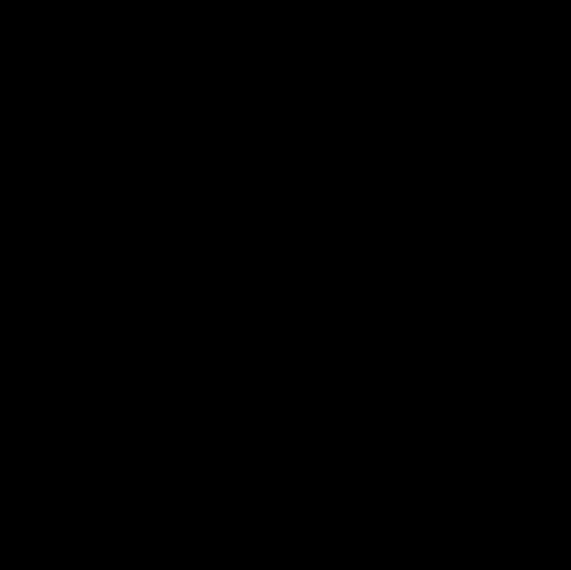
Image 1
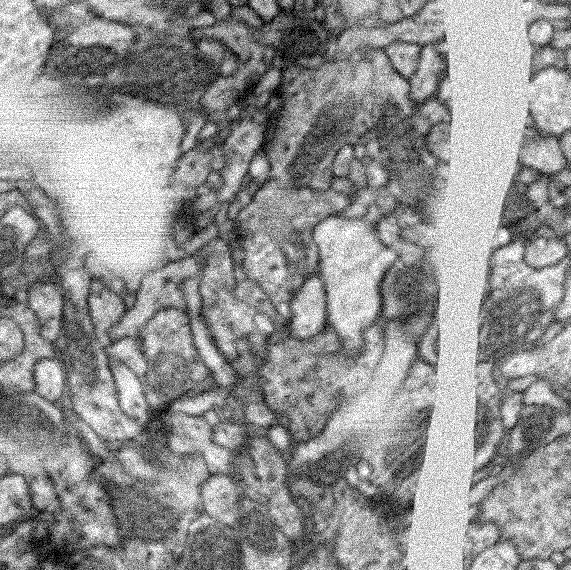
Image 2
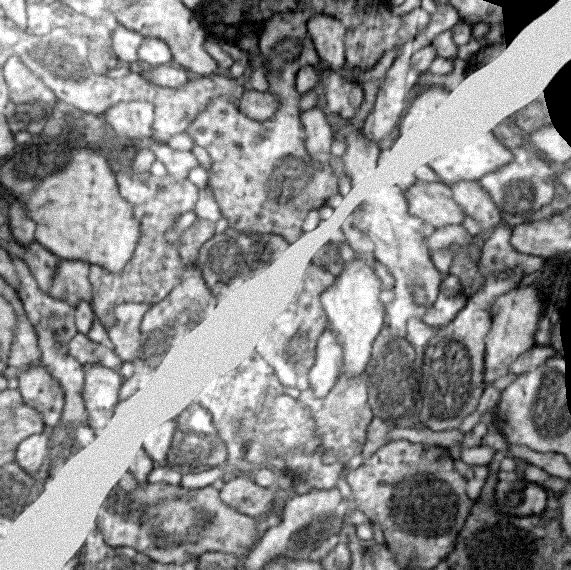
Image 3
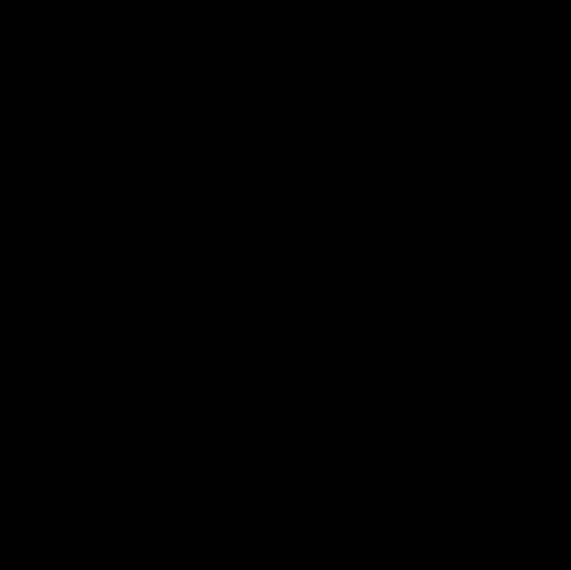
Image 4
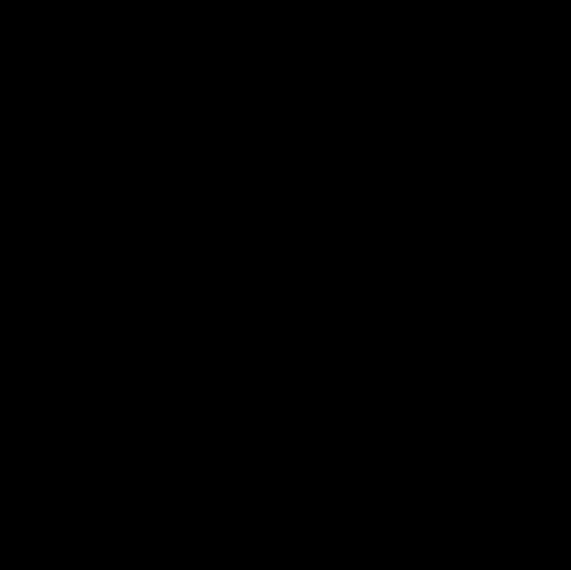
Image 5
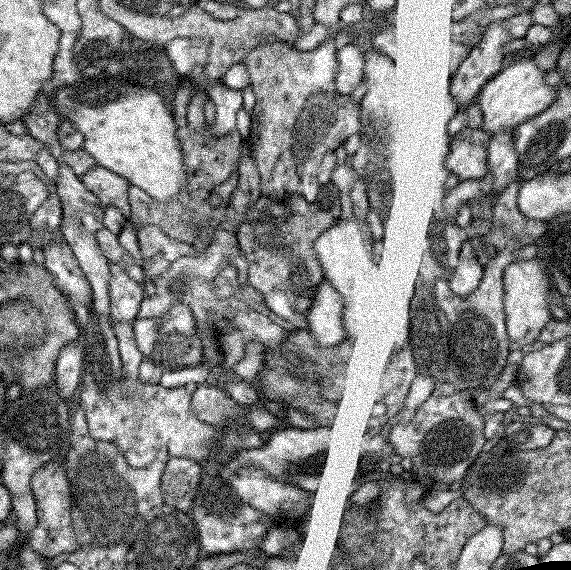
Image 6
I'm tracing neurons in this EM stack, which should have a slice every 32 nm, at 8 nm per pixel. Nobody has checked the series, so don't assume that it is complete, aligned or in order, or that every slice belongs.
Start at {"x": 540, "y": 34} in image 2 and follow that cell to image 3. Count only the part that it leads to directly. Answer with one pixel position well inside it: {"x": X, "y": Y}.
{"x": 422, "y": 60}

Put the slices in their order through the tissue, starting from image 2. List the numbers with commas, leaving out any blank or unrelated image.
2, 6, 3

